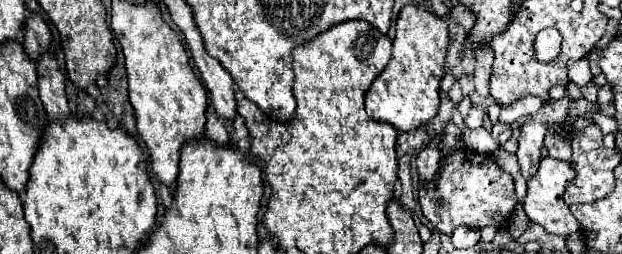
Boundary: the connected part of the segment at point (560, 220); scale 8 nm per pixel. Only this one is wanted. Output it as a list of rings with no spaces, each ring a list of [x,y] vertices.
[[[553,157],[541,159],[537,175],[527,181],[527,197],[525,197],[525,205],[523,205],[527,217],[533,223],[541,225],[543,229],[547,229],[549,233],[555,233],[555,235],[565,237],[565,235],[579,231],[577,219],[571,215],[569,207],[563,201],[563,193],[573,179],[575,179],[575,169],[569,161],[561,161],[561,159],[553,159]]]

